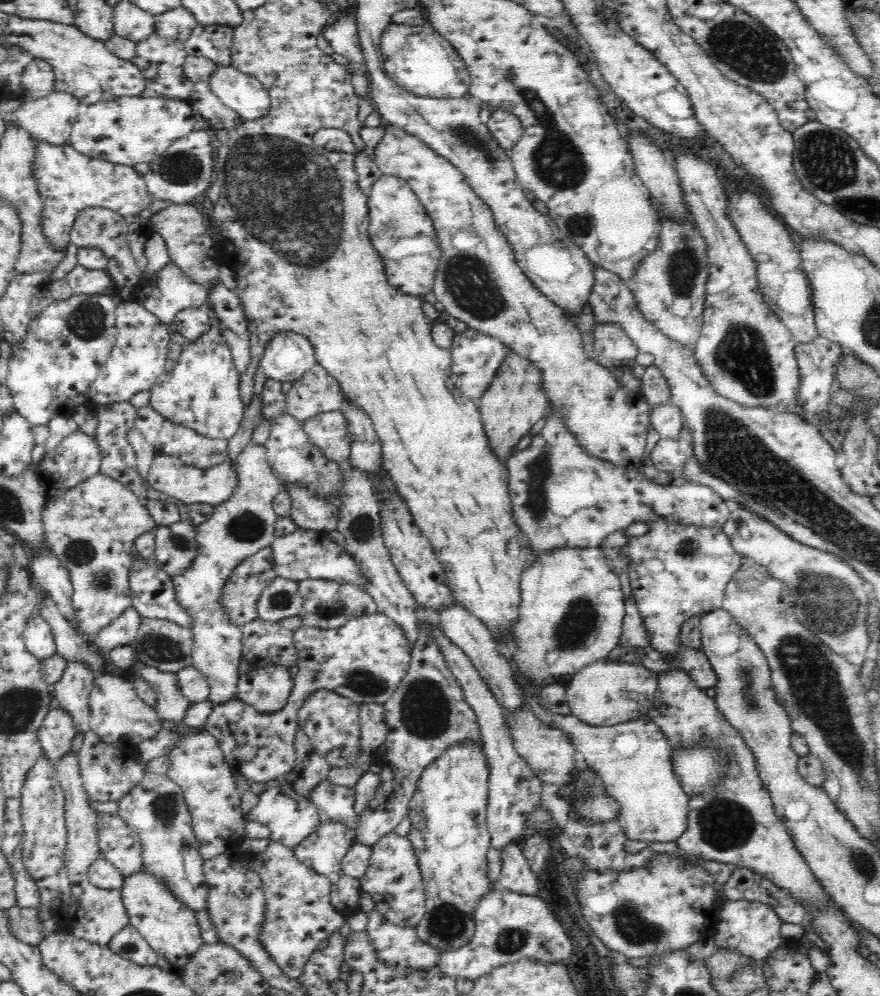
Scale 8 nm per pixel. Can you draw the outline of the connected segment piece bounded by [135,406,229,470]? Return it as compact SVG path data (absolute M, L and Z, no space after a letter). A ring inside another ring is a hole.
M146 406L137 410L137 416L135 418L135 427L144 435L144 438L148 441L148 444L153 446L156 453L164 453L178 457L184 464L199 469L208 469L222 464L228 460L228 439L215 439L202 436L191 428L186 428L180 424L174 424L174 422L166 420L158 412L154 411L150 406Z

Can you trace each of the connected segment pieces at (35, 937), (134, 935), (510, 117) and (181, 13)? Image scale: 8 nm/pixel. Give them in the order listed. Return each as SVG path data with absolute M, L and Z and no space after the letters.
M18 905L6 909L12 934L26 944L38 945L44 938L38 909L20 908Z
M128 924L112 937L109 947L114 954L140 966L154 966L158 955L134 926Z
M494 111L486 125L491 135L498 141L499 147L508 155L524 134L524 127L520 119L510 111Z
M180 5L172 10L154 15L155 32L160 37L166 37L178 41L185 40L190 36L198 21L190 10Z

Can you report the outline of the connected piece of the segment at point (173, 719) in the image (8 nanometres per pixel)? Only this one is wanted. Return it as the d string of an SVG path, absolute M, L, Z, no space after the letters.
M146 665L140 669L139 678L149 682L156 693L156 712L161 719L166 719L171 725L180 725L188 705L191 703L180 691L177 673L162 672L158 668Z

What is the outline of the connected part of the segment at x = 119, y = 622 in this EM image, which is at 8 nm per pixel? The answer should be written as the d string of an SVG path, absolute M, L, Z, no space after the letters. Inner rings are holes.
M133 607L124 612L108 626L101 629L100 634L91 642L102 653L122 645L133 645L140 626L140 613Z

